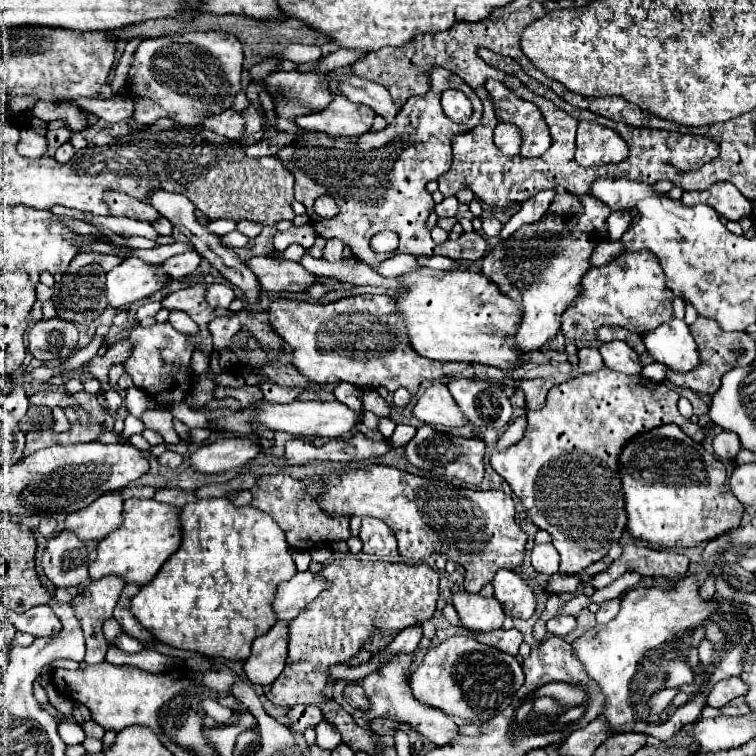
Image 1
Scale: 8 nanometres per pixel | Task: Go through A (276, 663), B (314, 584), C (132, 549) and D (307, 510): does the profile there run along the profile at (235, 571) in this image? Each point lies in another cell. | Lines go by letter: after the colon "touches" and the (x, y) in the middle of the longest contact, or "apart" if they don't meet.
A: touches (254, 640)
B: touches (275, 593)
C: touches (171, 553)
D: touches (274, 521)

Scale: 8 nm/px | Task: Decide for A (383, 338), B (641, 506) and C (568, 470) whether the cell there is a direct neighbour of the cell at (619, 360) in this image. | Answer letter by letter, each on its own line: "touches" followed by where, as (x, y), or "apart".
A: apart
B: apart
C: touches (621, 371)

